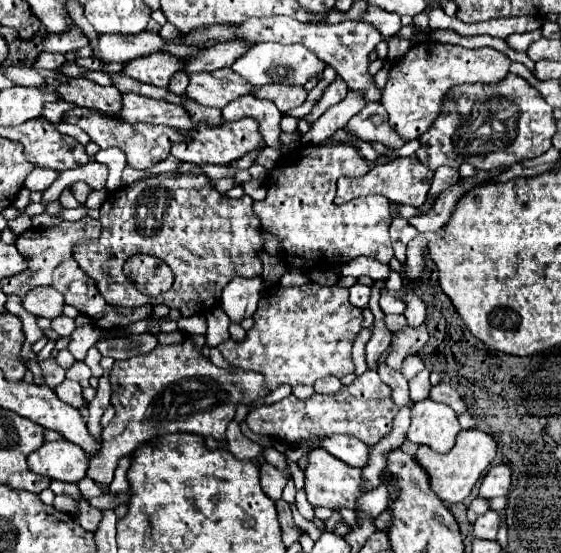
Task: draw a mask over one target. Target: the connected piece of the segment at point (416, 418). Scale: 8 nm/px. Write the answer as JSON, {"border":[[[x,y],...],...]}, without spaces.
{"border":[[[430,398],[412,406],[412,426],[408,440],[414,444],[426,444],[436,452],[448,452],[460,432],[458,416],[450,406],[438,404]]]}

